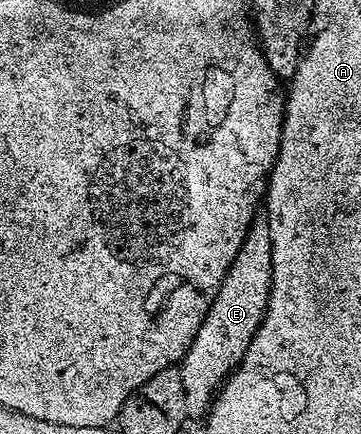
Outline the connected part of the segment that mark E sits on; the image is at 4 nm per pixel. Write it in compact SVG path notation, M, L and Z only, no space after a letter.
M258 214L253 217L251 226L243 238L243 244L239 246L239 254L231 262L219 290L215 294L215 302L207 310L191 346L187 346L187 354L183 354L179 365L179 382L183 382L183 406L186 417L204 417L209 411L209 405L213 403L213 397L217 395L226 378L239 366L243 354L247 354L247 346L251 346L251 338L255 338L255 330L259 330L261 319L267 308L267 298L271 288L271 230L269 229L269 217Z

